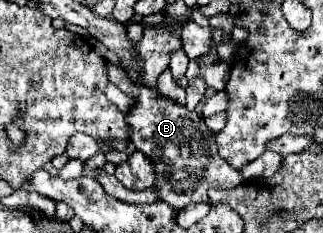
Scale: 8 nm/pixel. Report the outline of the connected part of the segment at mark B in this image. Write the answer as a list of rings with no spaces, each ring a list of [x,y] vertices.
[[[108,63],[108,75],[110,81],[116,83],[122,91],[138,99],[136,107],[126,115],[126,121],[134,131],[132,143],[136,149],[152,159],[156,175],[154,189],[160,201],[168,203],[172,209],[182,209],[190,203],[206,203],[210,187],[224,189],[244,183],[244,177],[232,169],[226,159],[220,159],[216,151],[216,133],[204,125],[204,119],[196,111],[190,111],[188,107],[160,95],[158,91],[152,91],[150,87],[132,85],[124,77],[120,65]]]

